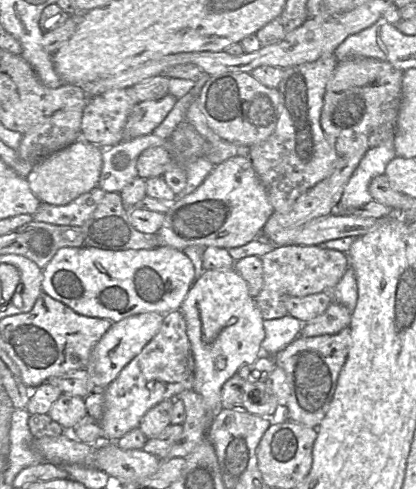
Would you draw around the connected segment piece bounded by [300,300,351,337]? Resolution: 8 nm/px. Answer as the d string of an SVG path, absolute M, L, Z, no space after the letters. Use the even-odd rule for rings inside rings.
M332 300L322 314L303 323L300 336L333 335L349 327L350 320L351 311L344 305Z

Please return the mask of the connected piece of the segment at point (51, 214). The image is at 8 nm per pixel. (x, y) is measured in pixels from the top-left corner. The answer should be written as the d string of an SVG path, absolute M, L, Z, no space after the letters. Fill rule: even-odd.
M97 186L66 205L52 205L41 202L33 215L33 220L55 225L82 227L105 194L106 192Z

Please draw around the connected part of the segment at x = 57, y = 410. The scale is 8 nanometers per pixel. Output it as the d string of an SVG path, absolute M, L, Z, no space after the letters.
M62 393L53 403L49 416L66 431L72 431L78 424L87 419L84 398Z

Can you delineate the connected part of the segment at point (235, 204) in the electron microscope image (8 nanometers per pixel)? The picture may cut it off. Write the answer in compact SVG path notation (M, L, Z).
M245 151L215 165L195 191L184 197L177 197L170 203L157 234L161 246L179 250L189 246L232 249L246 245L259 237L273 211L266 190Z

